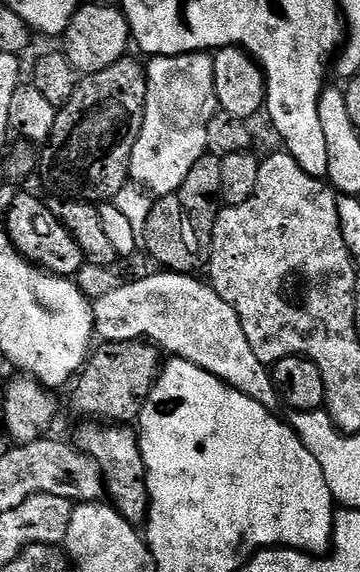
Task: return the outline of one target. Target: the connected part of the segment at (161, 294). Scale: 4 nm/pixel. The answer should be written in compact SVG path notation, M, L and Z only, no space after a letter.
M157 271L150 277L139 276L138 281L127 280L118 286L114 291L104 295L102 298L96 298L92 301L92 310L94 313L94 331L95 334L103 342L108 341L137 341L145 339L158 346L159 350L165 351L167 354L173 355L175 358L192 363L196 367L200 367L204 371L208 371L212 375L216 375L221 381L227 381L232 387L239 389L244 395L248 395L252 399L256 399L256 403L260 403L269 413L278 413L280 407L280 394L275 386L271 370L264 363L260 363L260 359L256 359L256 351L252 351L252 346L248 344L248 335L244 335L244 327L240 327L240 319L236 315L236 311L224 299L220 299L220 295L205 280L197 281L199 278L194 275L185 273L172 273L169 271Z

